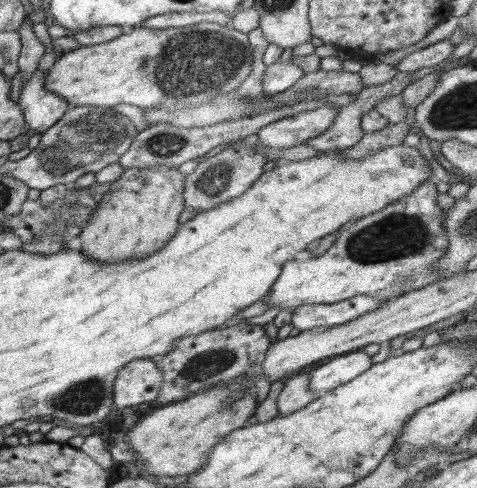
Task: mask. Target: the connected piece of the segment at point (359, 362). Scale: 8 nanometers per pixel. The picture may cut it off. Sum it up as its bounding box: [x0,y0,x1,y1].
[309,349,372,395]

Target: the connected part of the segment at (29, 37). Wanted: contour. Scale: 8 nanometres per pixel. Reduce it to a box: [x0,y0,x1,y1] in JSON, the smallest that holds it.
[16,16,45,85]

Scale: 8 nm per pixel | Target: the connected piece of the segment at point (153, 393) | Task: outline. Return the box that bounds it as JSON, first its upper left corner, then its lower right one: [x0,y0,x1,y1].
[114,359,162,410]

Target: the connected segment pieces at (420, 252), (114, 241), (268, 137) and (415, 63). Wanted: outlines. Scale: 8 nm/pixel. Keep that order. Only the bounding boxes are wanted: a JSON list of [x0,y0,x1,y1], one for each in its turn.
[[267,177,448,312],[80,167,185,262],[257,107,339,148],[395,37,455,73]]

